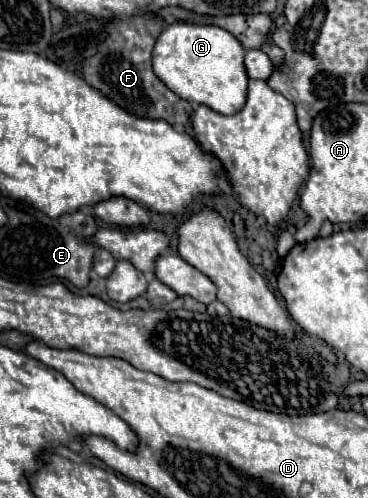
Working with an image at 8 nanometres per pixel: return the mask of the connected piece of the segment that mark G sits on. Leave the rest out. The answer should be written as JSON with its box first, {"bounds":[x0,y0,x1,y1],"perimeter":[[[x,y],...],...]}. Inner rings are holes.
{"bounds":[152,22,248,114],"perimeter":[[[174,22],[162,30],[162,34],[156,40],[154,52],[152,52],[152,64],[156,70],[156,76],[180,98],[196,104],[204,104],[212,108],[218,114],[236,114],[242,110],[246,102],[246,90],[248,90],[248,74],[244,66],[244,48],[228,30],[220,30],[220,26],[198,26],[198,24],[186,24],[186,22]]]}

